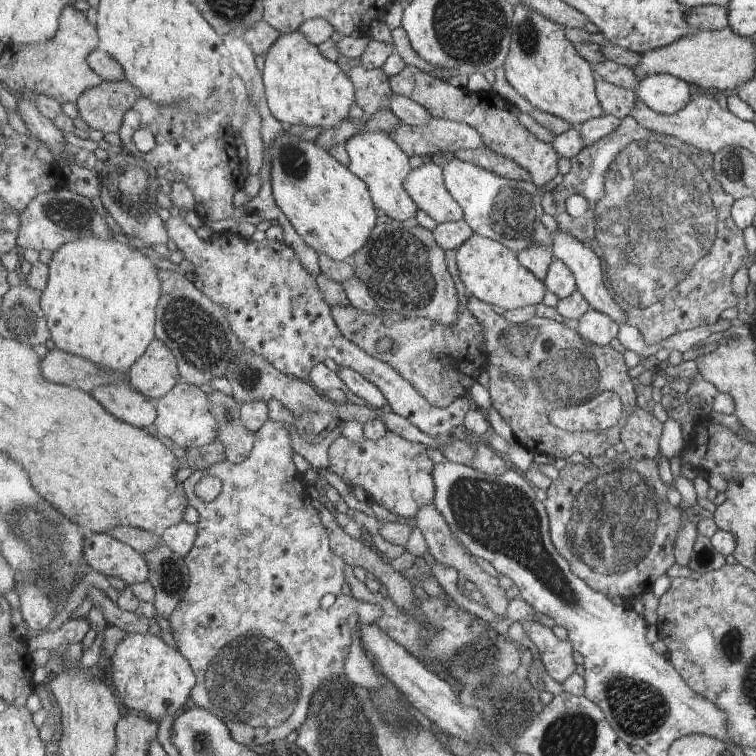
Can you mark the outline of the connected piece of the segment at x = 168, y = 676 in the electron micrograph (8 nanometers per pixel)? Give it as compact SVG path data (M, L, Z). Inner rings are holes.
M129 633L116 648L111 658L111 684L125 710L145 714L157 721L167 714L177 717L191 706L193 688L198 683L192 662L177 648L165 644L159 636L150 633Z

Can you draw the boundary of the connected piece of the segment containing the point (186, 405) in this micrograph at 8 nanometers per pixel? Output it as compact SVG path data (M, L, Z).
M181 380L167 395L156 400L158 417L155 422L155 430L157 433L170 438L176 445L185 450L201 448L217 440L219 427L222 424L213 414L208 396L209 394L203 392L201 388L195 388L195 385Z

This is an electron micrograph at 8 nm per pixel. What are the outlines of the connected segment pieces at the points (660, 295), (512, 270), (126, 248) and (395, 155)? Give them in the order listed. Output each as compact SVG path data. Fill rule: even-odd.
M630 115L622 120L622 124L619 124L619 128L615 132L607 134L595 146L586 146L570 162L572 163L570 172L563 177L563 181L555 187L554 191L545 192L541 199L541 207L545 208L545 214L557 221L560 230L575 236L579 242L585 243L602 259L604 273L607 274L608 288L611 290L613 297L616 298L617 304L621 304L621 308L625 310L625 324L634 322L639 326L649 344L660 344L677 332L714 324L720 318L719 315L723 310L736 306L737 298L731 292L730 281L732 275L749 261L749 254L743 242L745 232L742 234L743 230L738 228L732 220L731 207L735 200L728 193L724 192L721 184L717 183L716 174L713 172L713 153L705 152L701 148L695 148L691 144L685 144L685 142L677 140L675 136L661 135L661 132L653 132L653 130L645 128L643 124L639 124L639 120ZM573 194L584 197L588 203L589 210L582 217L573 218L565 208L565 200L573 196ZM663 252L665 252L665 262L661 266L659 258L663 256Z
M475 234L456 254L457 270L468 294L505 310L544 303L548 294L543 280L521 265L519 257L497 240Z
M82 236L62 244L48 265L50 277L40 304L56 347L92 360L107 372L129 372L156 339L157 307L164 288L157 264L138 247L111 236Z
M363 130L362 133L348 140L345 148L351 160L349 168L365 180L379 213L403 222L415 218L418 206L405 189L405 182L413 170L411 162L409 162L408 154L389 136L388 131L367 132Z

